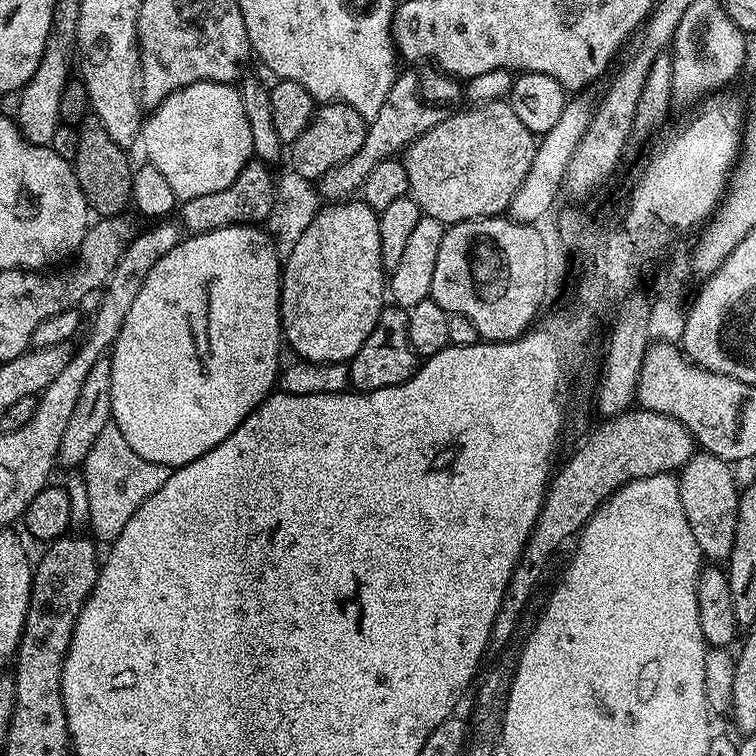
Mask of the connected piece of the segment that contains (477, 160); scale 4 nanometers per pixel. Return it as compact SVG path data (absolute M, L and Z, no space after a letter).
M504 100L465 109L465 112L453 111L452 115L438 122L438 126L426 130L426 134L418 137L402 153L406 178L410 178L408 190L412 199L419 202L423 215L445 226L507 213L514 194L518 194L522 182L526 182L526 174L530 174L530 162L534 162L538 143L534 133L526 130L518 114L514 114L511 104Z

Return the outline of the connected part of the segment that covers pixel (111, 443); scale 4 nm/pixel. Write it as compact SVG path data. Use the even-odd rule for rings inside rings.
M109 422L102 434L98 434L94 446L90 446L90 454L86 454L82 465L89 498L87 527L92 528L91 535L97 541L116 540L118 534L122 534L126 522L130 522L130 518L134 516L134 510L138 510L138 506L142 506L142 502L146 502L150 494L162 490L162 482L166 482L169 471L164 464L146 462L146 458L142 458L142 454L133 450L126 438L122 438L122 430L118 430L116 424Z

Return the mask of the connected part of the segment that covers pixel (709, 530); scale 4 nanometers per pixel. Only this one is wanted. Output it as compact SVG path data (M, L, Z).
M700 450L684 463L678 473L682 510L686 510L688 528L694 533L694 542L698 542L701 557L708 562L727 561L734 546L741 489L738 484L736 488L732 468L729 461Z

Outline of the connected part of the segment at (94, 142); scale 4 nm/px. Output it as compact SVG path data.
M95 118L85 119L78 128L78 154L74 161L78 186L86 194L89 209L97 217L107 218L121 215L129 207L132 198L133 165L128 165L129 153L106 134L102 122Z

